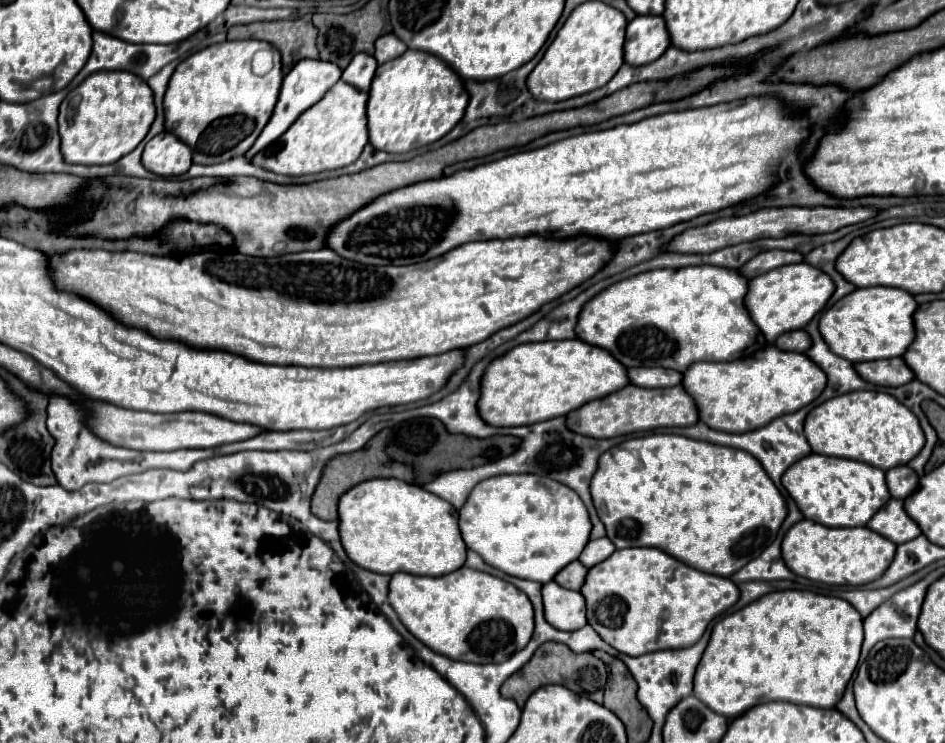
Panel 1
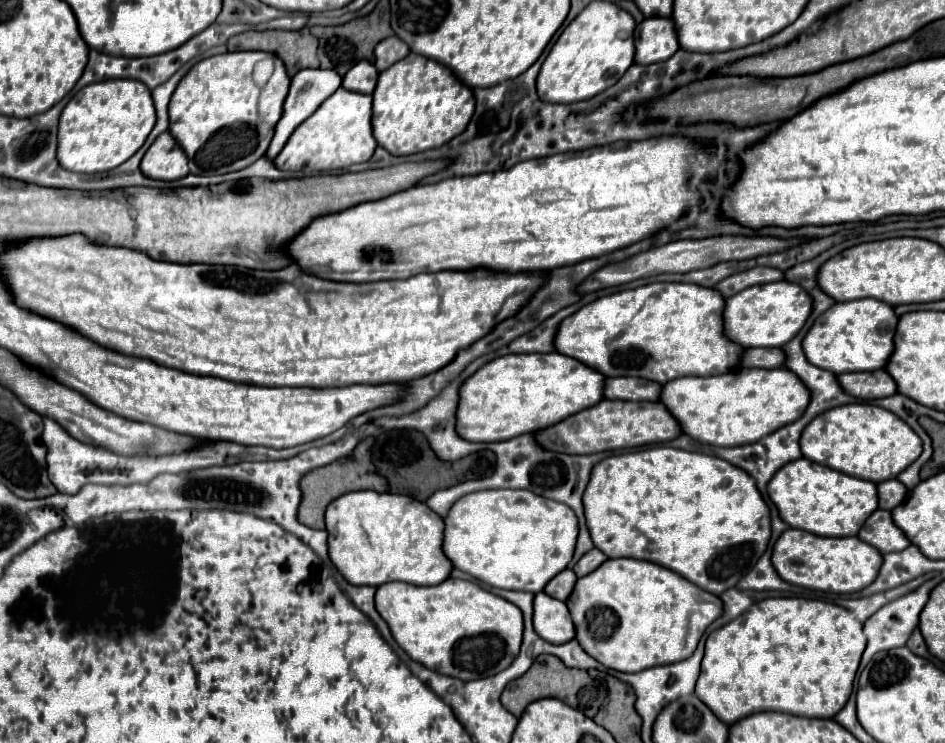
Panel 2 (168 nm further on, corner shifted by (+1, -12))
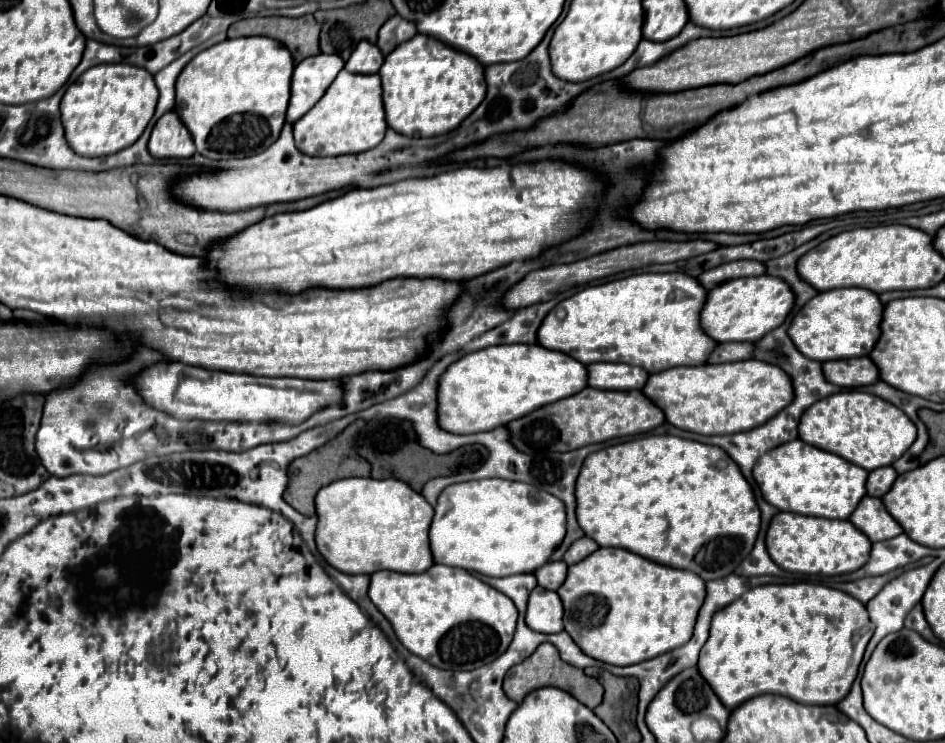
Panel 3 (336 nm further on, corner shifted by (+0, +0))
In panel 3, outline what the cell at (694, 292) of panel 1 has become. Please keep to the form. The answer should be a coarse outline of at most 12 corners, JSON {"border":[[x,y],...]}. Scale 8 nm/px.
{"border":[[639,273],[557,303],[537,331],[583,365],[659,373],[717,345],[707,291]]}

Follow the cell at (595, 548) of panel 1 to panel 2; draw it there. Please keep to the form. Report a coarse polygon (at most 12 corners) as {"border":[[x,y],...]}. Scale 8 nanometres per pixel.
{"border":[[592,549],[574,565],[578,577],[596,571],[608,557]]}

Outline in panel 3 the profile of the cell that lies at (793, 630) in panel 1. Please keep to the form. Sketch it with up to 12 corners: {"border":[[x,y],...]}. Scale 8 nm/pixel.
{"border":[[813,583],[713,615],[699,671],[729,709],[833,705],[873,631]]}

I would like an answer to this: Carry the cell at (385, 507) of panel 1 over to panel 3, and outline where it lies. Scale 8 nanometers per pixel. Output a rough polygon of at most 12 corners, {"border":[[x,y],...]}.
{"border":[[399,479],[315,495],[341,573],[423,573],[433,507]]}

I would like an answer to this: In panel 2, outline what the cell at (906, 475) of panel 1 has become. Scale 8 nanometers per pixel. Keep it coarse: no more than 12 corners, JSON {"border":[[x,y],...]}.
{"border":[[898,479],[878,483],[880,507],[892,511],[908,489]]}

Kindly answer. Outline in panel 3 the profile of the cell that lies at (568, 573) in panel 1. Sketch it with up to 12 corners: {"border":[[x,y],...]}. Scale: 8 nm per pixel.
{"border":[[563,561],[545,563],[535,571],[541,587],[557,591],[567,577]]}

